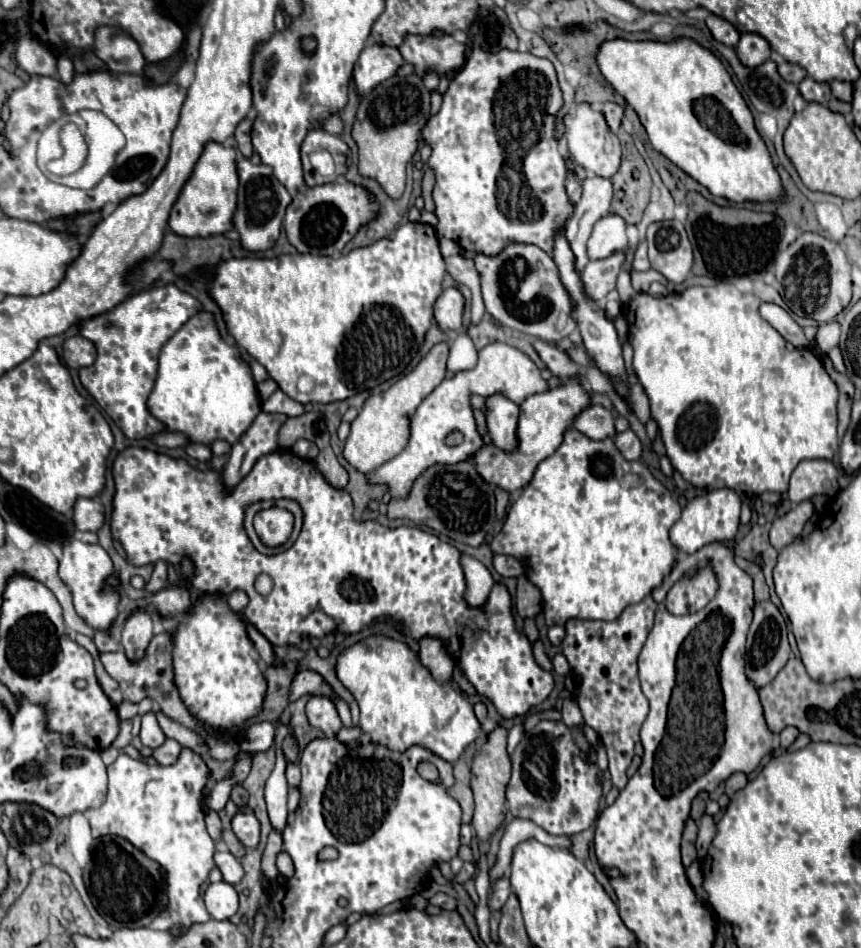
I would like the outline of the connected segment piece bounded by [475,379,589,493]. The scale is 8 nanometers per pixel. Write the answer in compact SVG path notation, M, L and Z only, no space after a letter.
M567 379L565 385L559 385L551 391L531 395L521 403L521 415L519 415L519 425L517 425L517 447L513 451L501 451L495 445L483 445L477 455L475 455L475 467L477 473L489 483L495 485L507 493L515 493L523 489L533 473L539 461L555 453L555 449L563 441L563 433L573 421L573 417L583 411L589 405L589 395L581 387L577 379Z

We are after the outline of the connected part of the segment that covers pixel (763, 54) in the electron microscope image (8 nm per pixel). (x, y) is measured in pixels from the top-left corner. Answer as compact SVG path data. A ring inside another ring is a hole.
M745 33L745 35L741 35L741 41L737 43L735 51L737 51L739 61L745 67L749 67L749 69L759 67L771 55L769 43L761 35L757 35L757 33Z

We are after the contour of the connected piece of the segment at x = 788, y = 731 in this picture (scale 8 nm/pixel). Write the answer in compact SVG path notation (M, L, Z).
M785 727L785 729L779 733L779 743L781 743L781 747L787 749L787 747L797 739L797 735L799 735L799 731L797 731L795 727Z

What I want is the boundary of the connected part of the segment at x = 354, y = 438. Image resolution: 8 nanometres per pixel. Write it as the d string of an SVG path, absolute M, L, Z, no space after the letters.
M437 343L407 375L399 377L385 393L371 395L357 419L351 423L351 433L345 441L345 459L361 473L375 471L381 463L393 459L409 441L409 419L421 401L445 379L445 363L449 355L449 343Z

